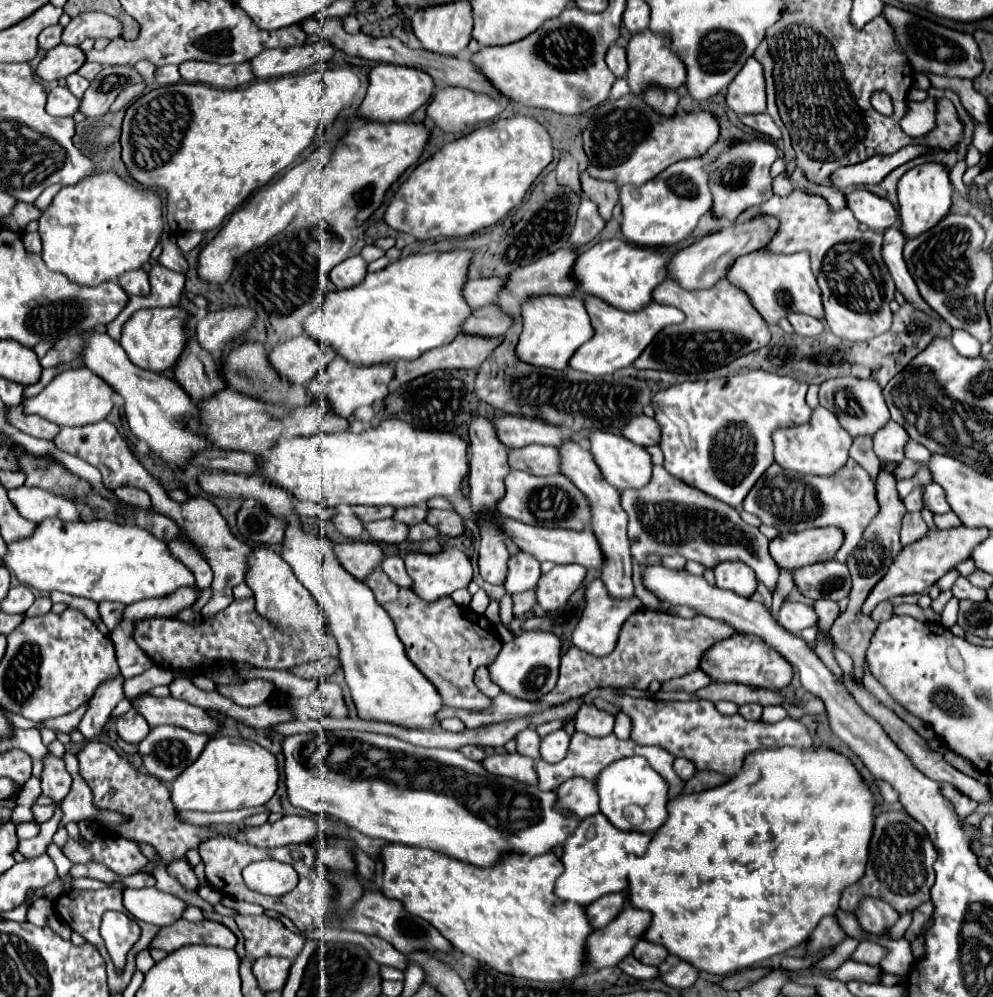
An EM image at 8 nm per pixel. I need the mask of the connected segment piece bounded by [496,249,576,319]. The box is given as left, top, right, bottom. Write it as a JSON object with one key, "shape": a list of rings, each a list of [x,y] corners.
{"shape":[[[560,249],[560,251],[554,251],[552,255],[540,257],[538,261],[534,261],[530,265],[518,267],[516,271],[512,271],[506,277],[504,287],[500,289],[500,295],[496,299],[496,305],[510,319],[520,319],[520,307],[530,297],[536,297],[536,295],[572,295],[574,293],[574,281],[572,281],[574,261],[576,261],[576,251],[574,249]]]}

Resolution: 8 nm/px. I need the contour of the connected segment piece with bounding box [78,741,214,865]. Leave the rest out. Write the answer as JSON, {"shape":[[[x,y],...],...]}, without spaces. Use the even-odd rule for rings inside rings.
{"shape":[[[88,741],[84,749],[78,753],[78,763],[80,775],[86,779],[94,793],[94,803],[102,809],[114,809],[130,817],[126,825],[110,827],[108,835],[150,843],[160,853],[164,865],[168,863],[168,859],[176,859],[176,855],[184,855],[188,849],[198,849],[200,843],[214,837],[208,827],[196,827],[178,821],[166,785],[156,777],[142,775],[136,769],[132,769],[128,759],[120,757],[112,747],[100,741]]]}

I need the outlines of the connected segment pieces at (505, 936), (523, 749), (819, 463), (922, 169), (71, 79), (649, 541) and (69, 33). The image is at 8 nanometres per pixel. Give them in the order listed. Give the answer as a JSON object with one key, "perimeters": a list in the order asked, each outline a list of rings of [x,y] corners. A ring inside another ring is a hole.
{"perimeters":[[[[386,845],[382,849],[384,879],[380,891],[404,903],[406,911],[432,923],[452,945],[482,961],[496,971],[530,981],[572,981],[586,973],[586,939],[592,933],[592,923],[586,909],[578,903],[564,903],[554,897],[554,883],[562,875],[564,865],[554,855],[536,859],[504,859],[500,867],[476,867],[438,851],[418,849],[408,845]]],[[[524,729],[516,735],[516,743],[518,743],[518,753],[532,757],[532,759],[540,759],[540,735],[532,729]]],[[[816,407],[810,421],[794,429],[780,429],[774,435],[774,461],[788,471],[804,471],[806,475],[830,477],[848,461],[848,449],[852,445],[850,433],[840,425],[836,415],[824,407]]],[[[924,163],[920,167],[914,167],[902,175],[898,181],[898,203],[900,203],[900,215],[902,215],[902,233],[912,239],[920,235],[922,231],[928,231],[934,227],[948,211],[950,211],[950,195],[952,195],[952,183],[948,177],[948,167],[942,163]]],[[[78,73],[68,75],[68,77],[66,77],[66,81],[68,81],[68,89],[70,89],[74,95],[78,95],[80,99],[84,97],[84,91],[90,87],[90,81],[88,81],[88,79],[84,79],[84,77],[80,77]]],[[[654,467],[652,483],[640,491],[622,491],[622,507],[628,513],[628,537],[632,543],[632,557],[642,567],[650,555],[682,555],[698,561],[704,567],[716,567],[722,561],[744,561],[750,565],[770,591],[778,579],[776,563],[768,553],[768,537],[758,527],[748,525],[740,513],[720,503],[716,497],[690,487],[672,477],[664,467]]],[[[92,11],[92,13],[80,13],[78,17],[74,17],[62,33],[62,43],[66,45],[80,45],[86,37],[98,39],[98,37],[120,37],[120,21],[116,21],[110,15]]]]}

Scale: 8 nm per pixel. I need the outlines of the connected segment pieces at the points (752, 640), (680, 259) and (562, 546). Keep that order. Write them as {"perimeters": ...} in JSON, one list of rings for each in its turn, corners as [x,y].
{"perimeters":[[[[742,633],[732,635],[724,641],[718,641],[718,643],[714,643],[714,647],[704,651],[704,655],[700,659],[700,669],[704,669],[704,673],[712,681],[718,681],[718,683],[734,681],[734,683],[744,683],[744,685],[752,685],[752,687],[772,689],[772,691],[778,691],[778,689],[790,685],[792,673],[794,673],[784,657],[780,657],[768,645],[760,643],[760,639],[756,639],[754,635],[742,635]]],[[[760,215],[760,219],[752,219],[742,225],[724,227],[718,233],[710,233],[710,235],[694,241],[692,245],[676,251],[668,263],[668,277],[674,279],[680,287],[684,287],[688,291],[708,289],[728,273],[728,269],[740,255],[762,249],[764,243],[768,243],[768,239],[772,239],[774,233],[776,233],[776,219],[768,219],[764,215]]],[[[508,517],[500,519],[506,535],[526,553],[534,555],[540,563],[552,561],[552,563],[578,563],[586,569],[600,569],[604,565],[604,553],[602,547],[594,535],[592,529],[584,531],[568,531],[568,529],[548,529],[548,527],[532,527],[524,523],[510,521]]]]}

